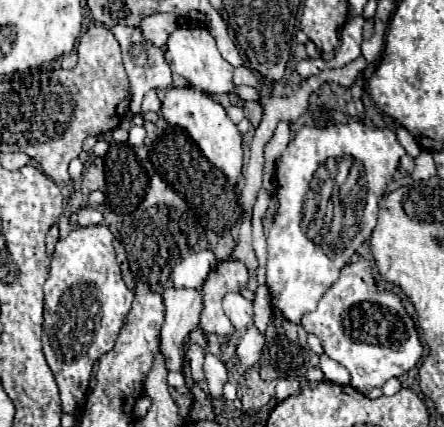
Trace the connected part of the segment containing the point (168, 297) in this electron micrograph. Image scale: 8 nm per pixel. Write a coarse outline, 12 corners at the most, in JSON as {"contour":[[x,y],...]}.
{"contour":[[165,287],[161,353],[181,371],[181,347],[203,311],[201,289]]}

